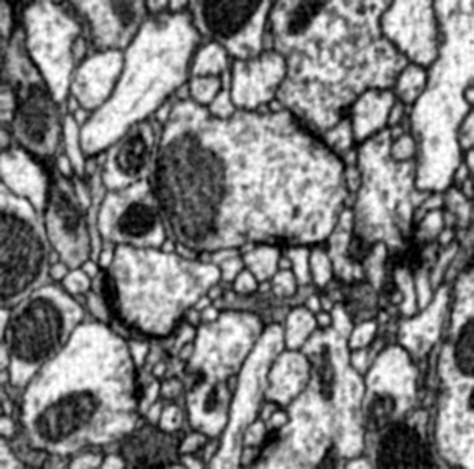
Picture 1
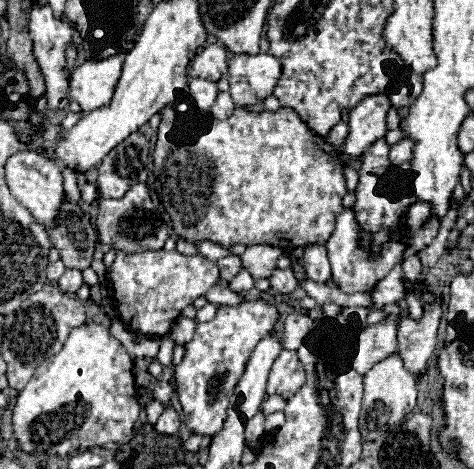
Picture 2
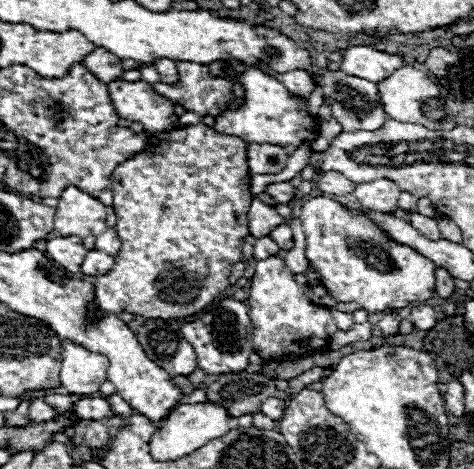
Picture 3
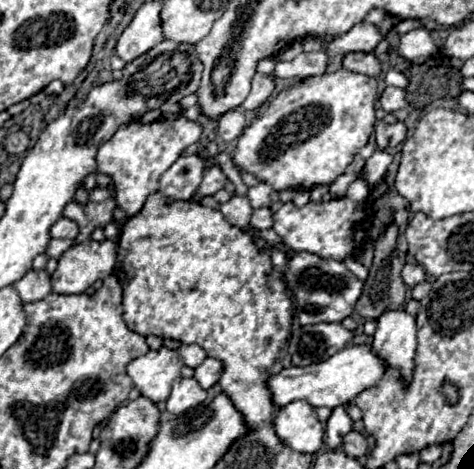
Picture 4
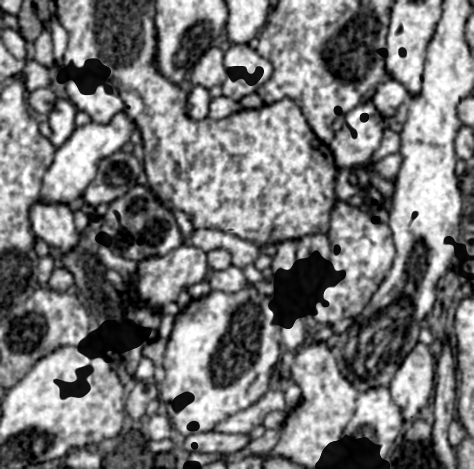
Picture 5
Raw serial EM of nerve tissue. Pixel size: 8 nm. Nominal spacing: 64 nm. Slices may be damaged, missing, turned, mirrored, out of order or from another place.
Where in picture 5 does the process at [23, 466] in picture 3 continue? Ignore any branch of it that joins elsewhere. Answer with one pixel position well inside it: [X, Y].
[15, 44]

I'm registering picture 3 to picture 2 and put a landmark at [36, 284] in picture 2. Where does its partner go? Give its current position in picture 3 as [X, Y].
[276, 438]

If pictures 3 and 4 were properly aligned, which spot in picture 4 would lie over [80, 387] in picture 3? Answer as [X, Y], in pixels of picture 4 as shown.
[312, 440]

